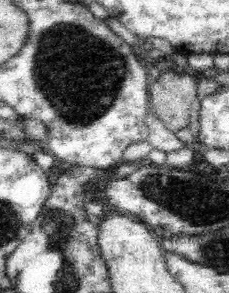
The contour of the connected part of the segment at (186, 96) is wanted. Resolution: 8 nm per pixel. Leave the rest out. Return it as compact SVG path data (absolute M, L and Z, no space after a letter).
M172 70L158 74L150 88L150 102L168 132L176 134L190 124L190 108L198 100L196 90L198 80L194 76Z

